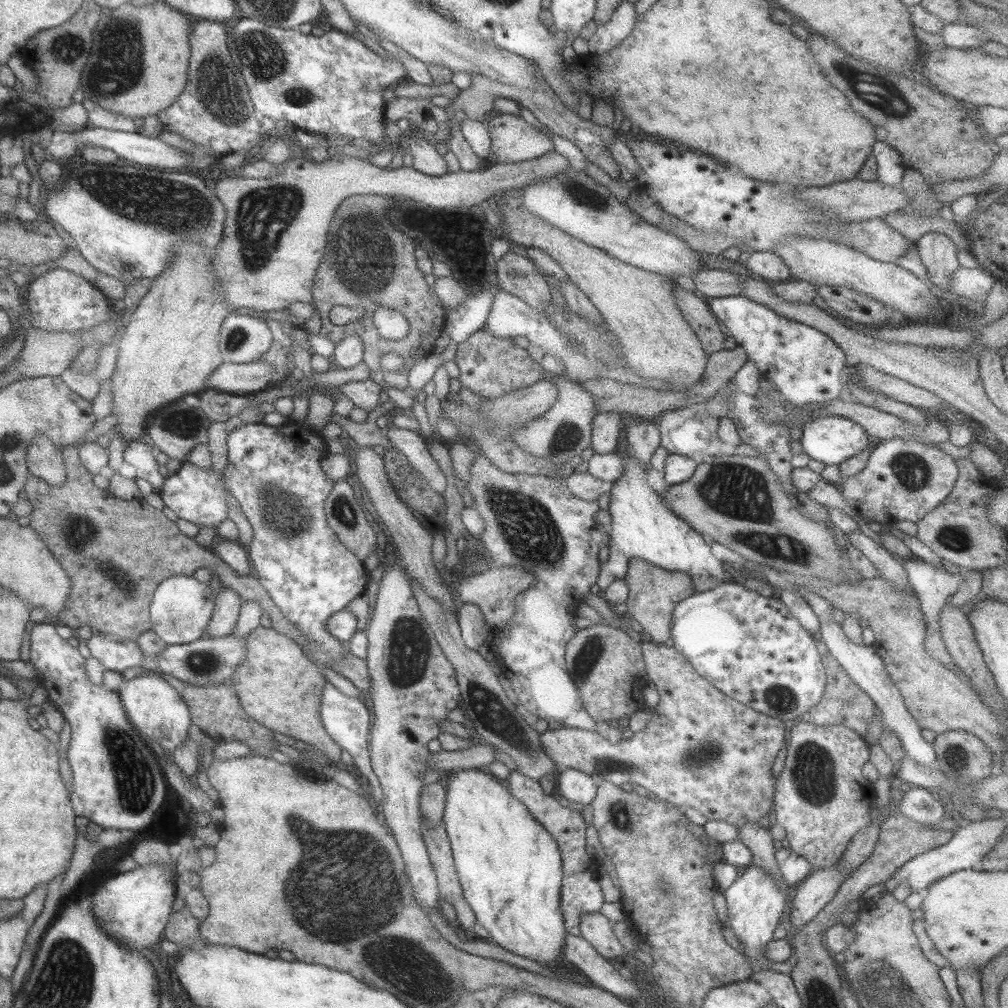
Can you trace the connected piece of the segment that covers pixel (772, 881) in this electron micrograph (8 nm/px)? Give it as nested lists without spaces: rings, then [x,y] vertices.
[[[752,862],[729,887],[722,892],[726,898],[729,912],[727,924],[745,946],[744,954],[749,959],[754,958],[754,960],[760,960],[760,962],[772,962],[772,960],[767,960],[763,950],[767,942],[773,939],[772,934],[779,925],[780,916],[784,912],[786,900],[784,900],[784,892],[780,890],[781,886],[771,874]]]

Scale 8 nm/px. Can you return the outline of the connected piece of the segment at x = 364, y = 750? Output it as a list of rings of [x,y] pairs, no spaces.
[[[326,682],[324,685],[324,693],[322,693],[321,700],[321,717],[322,724],[326,732],[333,738],[345,755],[350,755],[355,765],[361,771],[363,780],[368,780],[370,783],[370,790],[367,794],[371,797],[373,802],[382,802],[383,792],[381,784],[373,771],[370,760],[370,729],[373,721],[372,712],[365,698],[354,698],[342,694],[332,684]]]

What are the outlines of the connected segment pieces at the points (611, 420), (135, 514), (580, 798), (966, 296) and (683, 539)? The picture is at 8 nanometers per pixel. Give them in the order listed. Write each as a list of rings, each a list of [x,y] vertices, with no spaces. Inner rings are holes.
[[[618,410],[613,412],[598,413],[592,420],[592,450],[596,454],[608,454],[614,452],[620,432],[622,432],[622,418]]]
[[[67,447],[64,450],[67,481],[62,486],[43,484],[42,480],[32,474],[25,482],[24,492],[26,498],[33,502],[33,512],[28,516],[27,523],[34,529],[41,539],[47,544],[53,557],[62,565],[71,580],[71,587],[64,611],[58,616],[58,623],[76,631],[80,626],[95,628],[100,633],[116,636],[120,639],[137,641],[147,631],[152,630],[150,604],[154,590],[164,578],[176,575],[194,575],[196,570],[207,568],[220,575],[224,587],[233,588],[245,601],[260,603],[263,614],[272,620],[272,629],[294,640],[306,651],[308,641],[302,638],[302,632],[296,630],[296,625],[291,625],[275,606],[265,586],[260,579],[254,576],[242,576],[229,564],[226,564],[211,547],[204,547],[196,543],[194,538],[182,534],[179,526],[168,519],[162,509],[156,509],[146,502],[145,498],[121,499],[114,496],[110,490],[104,490],[94,485],[93,474],[81,463],[78,447]],[[110,562],[110,574],[104,572],[104,564]]]
[[[561,769],[557,777],[555,794],[572,802],[591,804],[597,795],[597,786],[592,776],[576,769]]]
[[[962,268],[952,275],[951,288],[962,301],[983,299],[997,282],[983,269]]]
[[[630,453],[624,459],[624,470],[613,482],[610,490],[612,531],[609,533],[609,555],[606,562],[601,563],[596,582],[602,591],[617,578],[623,578],[627,562],[636,557],[666,570],[688,573],[698,592],[710,590],[727,580],[729,574],[722,567],[722,560],[712,555],[710,545],[706,544],[702,535],[696,532],[689,522],[680,518],[664,498],[648,485],[650,466]]]

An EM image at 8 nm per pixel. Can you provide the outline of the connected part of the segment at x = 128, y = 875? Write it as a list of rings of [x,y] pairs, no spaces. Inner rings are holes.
[[[153,864],[138,865],[132,871],[117,872],[113,877],[105,877],[102,887],[96,889],[92,896],[92,910],[109,937],[149,957],[147,948],[153,948],[152,945],[162,938],[162,932],[173,913],[177,873],[167,864]]]

